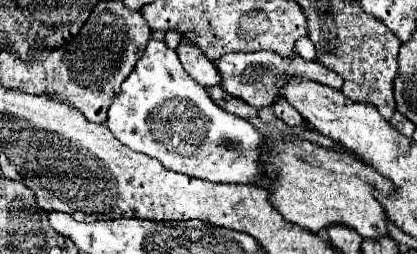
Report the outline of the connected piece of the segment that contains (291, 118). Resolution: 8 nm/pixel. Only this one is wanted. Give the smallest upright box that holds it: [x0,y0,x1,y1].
[272,97,306,127]

